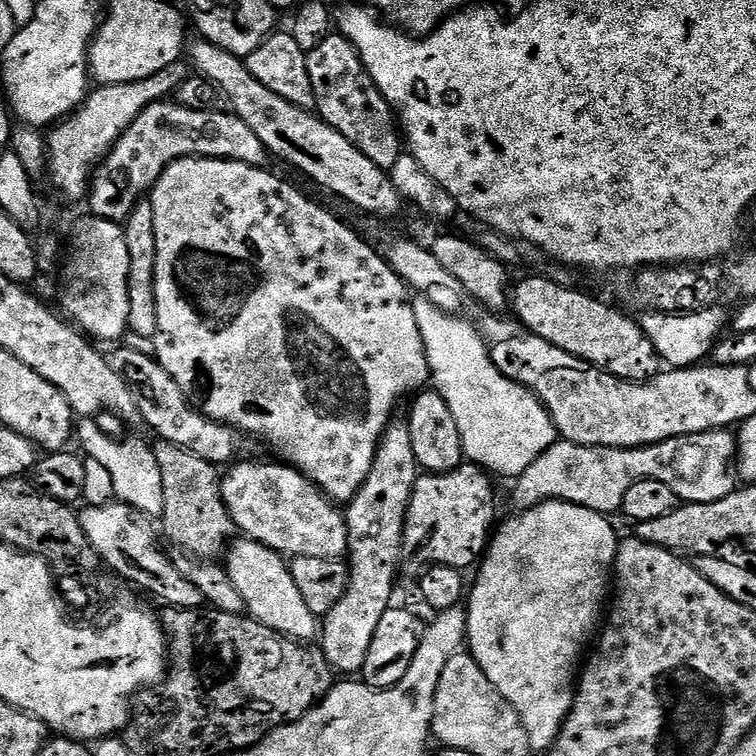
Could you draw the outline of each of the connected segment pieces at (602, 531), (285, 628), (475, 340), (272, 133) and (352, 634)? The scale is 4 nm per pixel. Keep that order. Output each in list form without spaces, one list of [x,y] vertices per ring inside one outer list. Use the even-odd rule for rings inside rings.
[[[543,500],[541,504],[535,504],[533,508],[525,508],[515,514],[517,516],[510,517],[501,528],[499,525],[495,529],[494,535],[489,539],[486,551],[479,561],[480,573],[476,576],[476,585],[473,588],[471,585],[470,591],[467,593],[468,634],[466,648],[478,662],[478,666],[484,671],[486,678],[490,678],[492,685],[500,691],[502,698],[506,698],[506,702],[510,702],[510,706],[519,714],[522,726],[528,735],[529,749],[533,753],[544,754],[555,744],[556,735],[560,732],[564,719],[568,716],[568,711],[572,709],[574,689],[578,684],[578,669],[581,667],[582,657],[585,655],[584,643],[588,639],[591,641],[601,627],[602,613],[605,611],[606,601],[610,596],[610,573],[616,563],[618,535],[616,536],[611,522],[608,521],[611,519],[605,513],[583,508],[581,504],[572,504],[569,500]]]
[[[247,538],[233,539],[227,549],[227,556],[226,567],[230,578],[234,586],[238,586],[238,594],[242,594],[244,607],[253,620],[261,620],[275,632],[291,636],[294,640],[312,642],[317,639],[318,618],[310,610],[310,606],[302,602],[302,594],[298,591],[298,586],[294,586],[292,569],[285,557],[266,545],[259,544],[257,540]]]
[[[421,294],[413,299],[412,305],[418,318],[418,330],[422,330],[431,383],[435,391],[446,398],[446,406],[450,406],[450,414],[454,414],[454,422],[458,422],[465,457],[497,477],[520,476],[530,462],[558,439],[544,404],[530,389],[506,378],[498,366],[494,366],[489,341],[484,339],[477,325],[475,328],[470,321],[463,320],[463,315],[443,312]]]
[[[200,38],[197,41],[190,48],[191,67],[228,95],[231,111],[242,118],[242,122],[246,122],[246,126],[250,126],[258,138],[262,138],[275,159],[277,156],[278,159],[293,164],[314,183],[321,184],[326,191],[341,196],[346,203],[353,204],[364,212],[392,214],[404,206],[403,196],[396,190],[386,169],[366,158],[362,150],[358,150],[315,111],[294,106],[294,102],[286,102],[286,98],[262,86],[262,82],[250,74],[247,63],[241,57],[222,50],[206,39]]]
[[[393,419],[380,435],[374,466],[370,466],[366,482],[362,482],[358,494],[347,501],[344,512],[348,531],[348,585],[334,610],[322,618],[322,639],[318,644],[330,662],[333,673],[363,673],[378,624],[388,608],[393,607],[392,591],[396,588],[396,575],[400,572],[404,555],[404,523],[412,491],[421,475],[420,463],[414,458],[408,425],[403,419]]]

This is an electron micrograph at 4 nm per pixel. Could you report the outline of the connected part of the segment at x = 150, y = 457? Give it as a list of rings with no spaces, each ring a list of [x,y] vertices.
[[[84,418],[78,424],[78,440],[84,447],[83,455],[90,460],[102,462],[110,478],[114,482],[116,500],[122,504],[128,504],[131,508],[137,508],[150,518],[160,518],[163,514],[163,488],[162,475],[153,452],[153,445],[144,440],[115,440],[107,436],[96,425],[97,421],[92,418]]]

